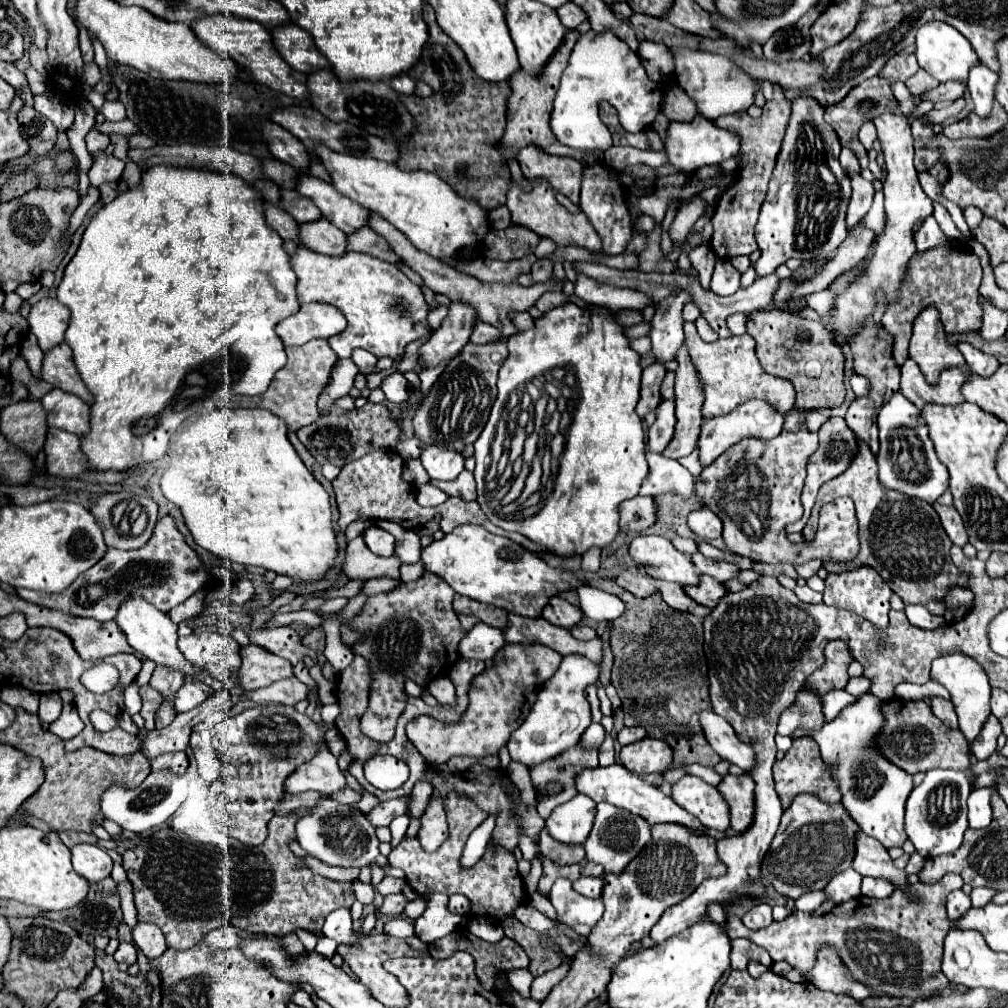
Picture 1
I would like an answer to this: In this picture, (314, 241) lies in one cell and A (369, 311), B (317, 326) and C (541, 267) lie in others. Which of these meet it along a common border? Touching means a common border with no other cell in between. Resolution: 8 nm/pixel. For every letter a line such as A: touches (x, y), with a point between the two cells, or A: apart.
A: touches (322, 253)
B: apart
C: apart

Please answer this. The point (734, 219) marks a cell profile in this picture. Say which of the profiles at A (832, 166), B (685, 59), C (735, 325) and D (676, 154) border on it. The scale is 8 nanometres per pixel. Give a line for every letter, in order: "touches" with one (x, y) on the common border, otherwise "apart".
A: touches (770, 176)
B: touches (729, 113)
C: apart
D: touches (731, 130)

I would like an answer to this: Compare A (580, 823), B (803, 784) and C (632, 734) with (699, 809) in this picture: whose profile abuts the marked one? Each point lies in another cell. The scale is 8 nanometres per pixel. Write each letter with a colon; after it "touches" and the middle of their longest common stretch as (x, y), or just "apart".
A: apart
B: apart
C: apart

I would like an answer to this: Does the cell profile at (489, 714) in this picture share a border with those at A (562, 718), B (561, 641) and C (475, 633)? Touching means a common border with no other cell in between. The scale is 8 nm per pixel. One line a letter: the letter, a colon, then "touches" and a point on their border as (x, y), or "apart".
A: touches (534, 702)
B: touches (537, 643)
C: touches (499, 649)

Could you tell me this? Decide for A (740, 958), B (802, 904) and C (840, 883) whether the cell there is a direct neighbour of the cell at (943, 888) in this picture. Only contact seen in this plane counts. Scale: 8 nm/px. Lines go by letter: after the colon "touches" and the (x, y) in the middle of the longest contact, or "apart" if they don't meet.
A: touches (756, 945)
B: touches (803, 911)
C: touches (849, 899)

